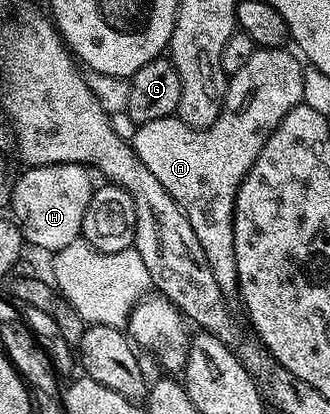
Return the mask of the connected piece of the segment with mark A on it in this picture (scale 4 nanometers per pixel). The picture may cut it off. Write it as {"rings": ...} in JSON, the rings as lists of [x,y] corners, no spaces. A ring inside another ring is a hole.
{"rings":[[[285,47],[253,51],[247,65],[228,76],[221,112],[210,127],[188,127],[182,119],[170,117],[140,124],[131,135],[139,161],[151,169],[159,185],[184,209],[199,245],[203,245],[203,257],[207,257],[215,282],[226,297],[237,295],[233,210],[239,185],[255,165],[255,157],[263,153],[263,145],[267,145],[267,137],[279,121],[302,103],[303,63],[290,51]]]}

